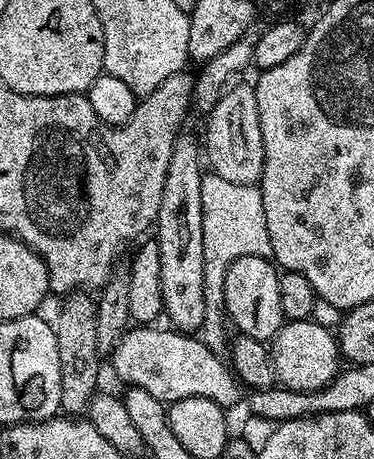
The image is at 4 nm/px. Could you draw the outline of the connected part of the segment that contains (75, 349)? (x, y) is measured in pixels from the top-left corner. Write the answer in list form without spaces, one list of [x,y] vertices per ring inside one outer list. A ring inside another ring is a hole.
[[[74,291],[64,298],[57,313],[55,328],[59,343],[59,383],[61,384],[61,408],[65,415],[81,415],[86,412],[89,400],[98,392],[96,349],[97,306],[94,298],[85,291]]]

